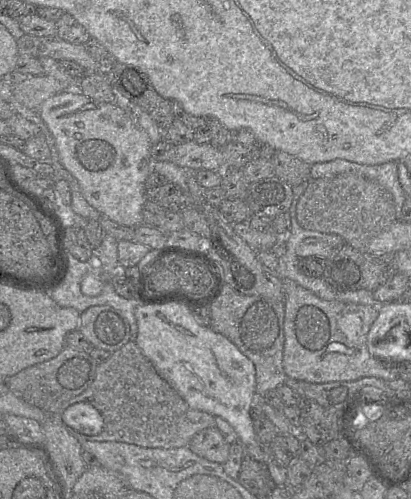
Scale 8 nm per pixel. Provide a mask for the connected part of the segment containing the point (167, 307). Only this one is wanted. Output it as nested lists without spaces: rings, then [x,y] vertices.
[[[138,303],[134,314],[137,336],[134,341],[158,374],[195,410],[225,419],[235,430],[238,441],[248,446],[256,440],[250,412],[256,402],[255,366],[238,347],[224,335],[197,322],[193,311],[179,303],[146,305]]]

